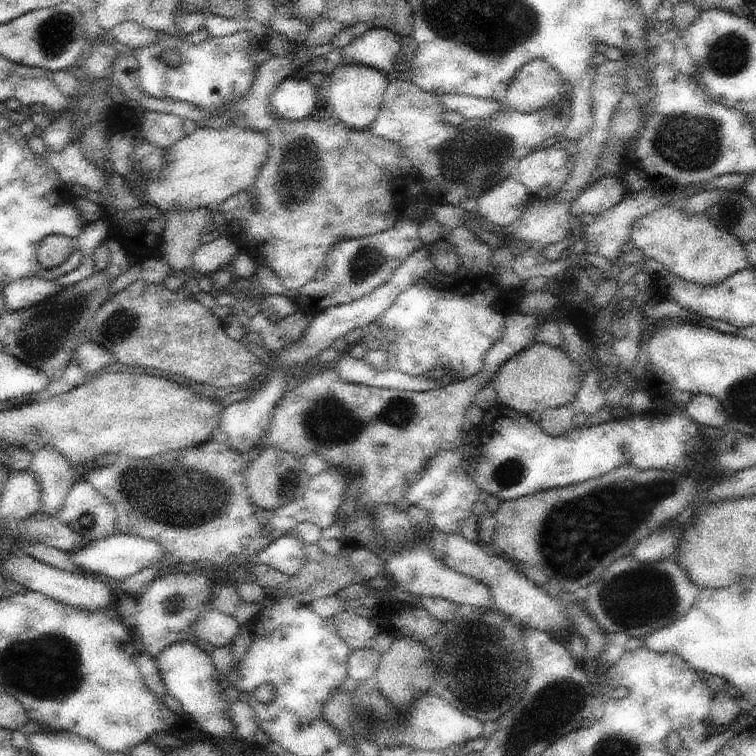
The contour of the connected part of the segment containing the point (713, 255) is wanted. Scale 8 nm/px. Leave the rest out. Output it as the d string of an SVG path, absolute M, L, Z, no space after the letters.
M672 204L660 206L632 224L630 238L648 259L660 262L676 276L700 284L716 286L751 266L745 245L736 236L722 230L706 214L690 214Z

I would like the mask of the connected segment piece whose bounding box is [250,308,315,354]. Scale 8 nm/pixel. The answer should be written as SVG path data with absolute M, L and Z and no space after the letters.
M298 308L293 314L273 323L268 320L266 315L256 311L251 314L250 328L261 336L265 348L269 352L280 354L286 344L302 338L302 334L308 330L308 326L312 324L314 317L315 314Z

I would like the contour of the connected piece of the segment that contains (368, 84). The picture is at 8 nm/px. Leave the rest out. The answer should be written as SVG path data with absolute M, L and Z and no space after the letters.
M344 63L334 66L330 76L328 88L323 94L323 103L332 112L332 116L352 130L364 132L372 128L382 108L382 101L392 77L365 64Z

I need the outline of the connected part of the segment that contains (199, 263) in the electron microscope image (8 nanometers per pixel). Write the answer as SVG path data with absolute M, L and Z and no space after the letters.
M224 234L195 250L192 267L204 275L216 273L220 268L230 267L238 253L239 248Z

